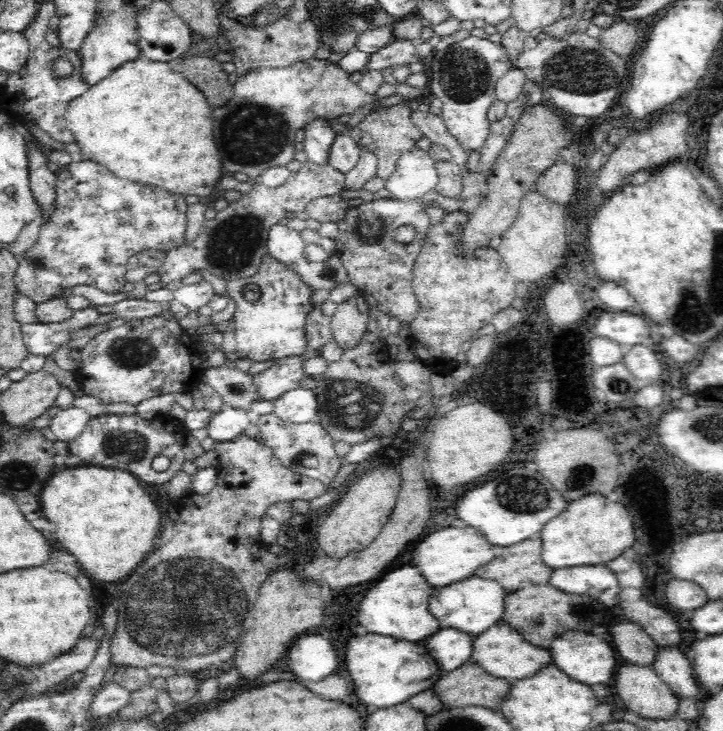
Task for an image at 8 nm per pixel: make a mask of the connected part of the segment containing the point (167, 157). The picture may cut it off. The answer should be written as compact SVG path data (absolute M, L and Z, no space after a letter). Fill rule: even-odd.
M136 59L121 64L118 68L115 68L106 76L92 86L88 88L86 93L82 96L71 101L70 107L66 109L66 122L68 129L72 131L74 140L81 148L81 154L83 158L98 162L103 167L106 167L112 174L118 178L134 181L135 183L155 186L163 188L168 192L174 192L182 194L184 196L208 196L214 192L216 184L220 182L223 177L222 174L222 160L218 158L218 150L216 150L216 144L214 144L214 134L212 134L212 126L214 126L214 120L210 118L210 106L206 102L206 98L202 96L202 92L198 92L198 87L195 87L189 80L186 80L183 74L174 72L168 62L146 62L146 60Z

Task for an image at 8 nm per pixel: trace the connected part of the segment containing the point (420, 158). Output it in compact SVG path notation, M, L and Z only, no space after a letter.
M416 146L399 156L392 176L386 179L385 188L390 192L390 199L416 200L435 190L438 176L436 161L428 151Z

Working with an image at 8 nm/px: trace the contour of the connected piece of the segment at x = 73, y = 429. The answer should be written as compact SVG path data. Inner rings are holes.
M68 407L62 409L51 418L50 429L58 441L75 440L93 416L83 408Z

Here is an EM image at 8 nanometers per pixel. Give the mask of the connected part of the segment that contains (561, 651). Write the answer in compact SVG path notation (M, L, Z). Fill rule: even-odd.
M572 630L562 632L558 638L550 645L550 655L552 662L560 666L560 670L566 672L572 680L578 680L582 684L608 684L614 680L614 674L622 663L618 658L610 642L594 636L594 634L584 634L584 632L573 632Z

